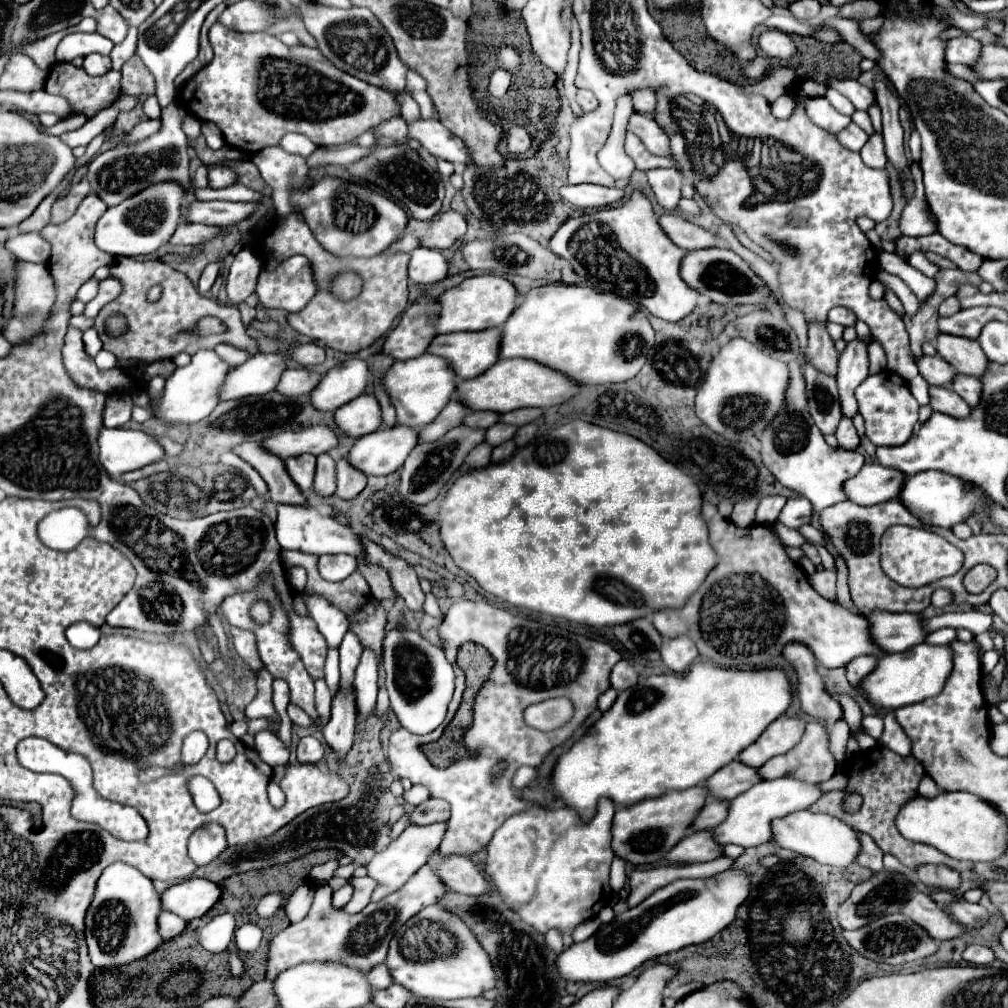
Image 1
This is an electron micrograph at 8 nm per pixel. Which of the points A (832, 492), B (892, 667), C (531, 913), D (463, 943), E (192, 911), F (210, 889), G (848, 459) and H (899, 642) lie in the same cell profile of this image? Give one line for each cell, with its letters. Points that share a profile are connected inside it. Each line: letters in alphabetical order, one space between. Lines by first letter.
A G
B
C
D
E F
H

